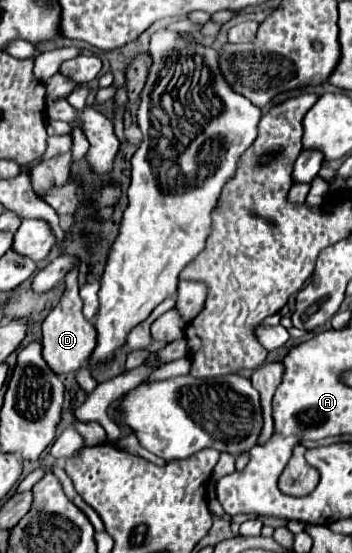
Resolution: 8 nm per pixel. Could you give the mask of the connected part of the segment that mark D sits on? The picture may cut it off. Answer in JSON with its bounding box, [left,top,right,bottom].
[42,264,96,374]

